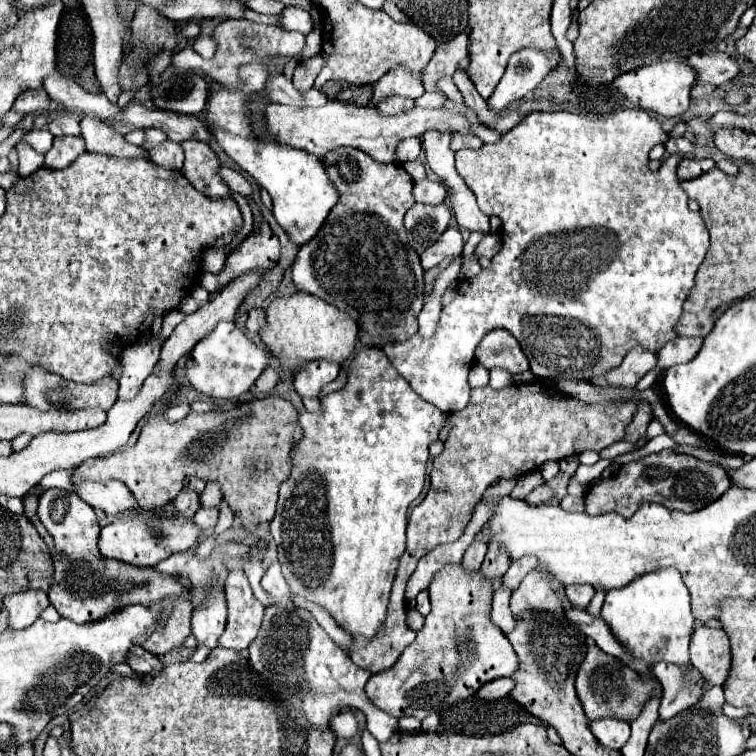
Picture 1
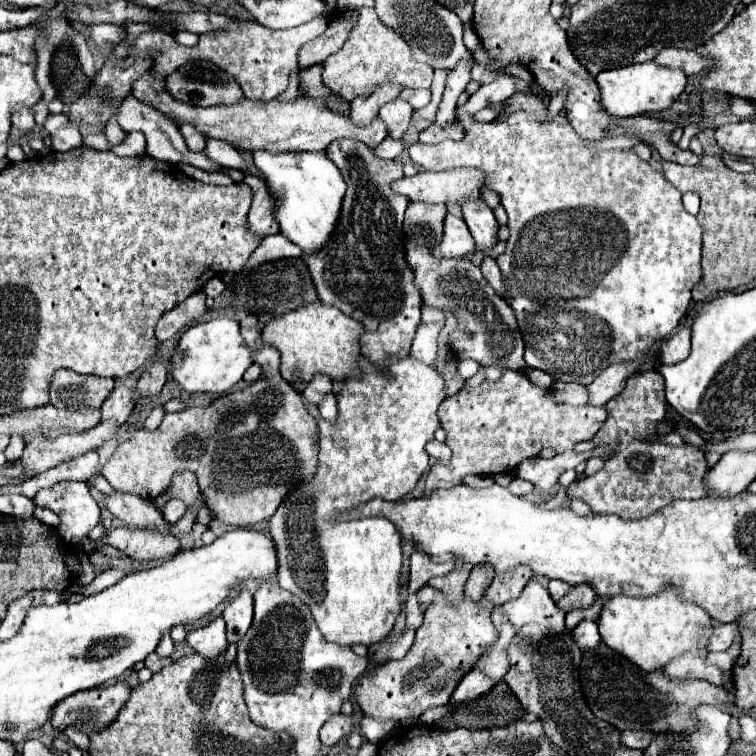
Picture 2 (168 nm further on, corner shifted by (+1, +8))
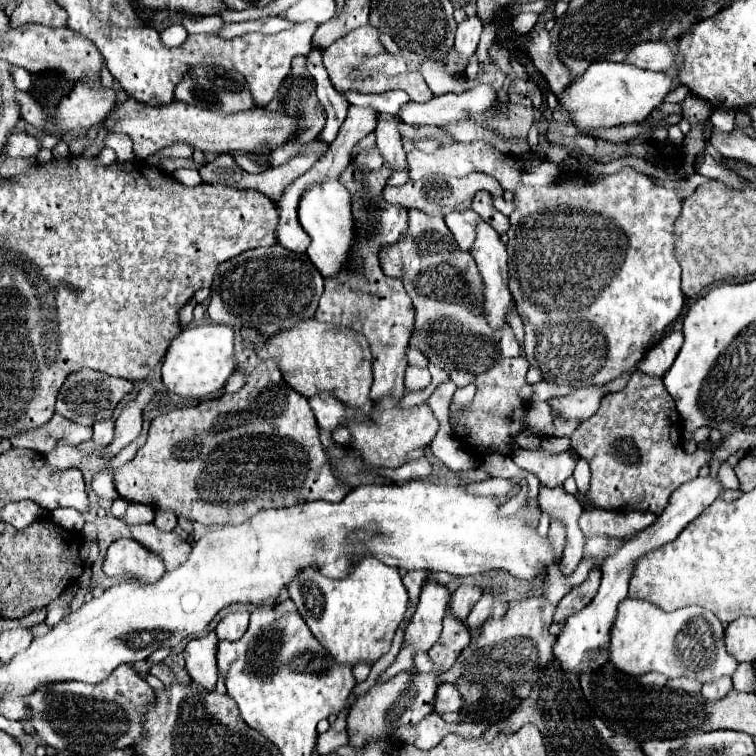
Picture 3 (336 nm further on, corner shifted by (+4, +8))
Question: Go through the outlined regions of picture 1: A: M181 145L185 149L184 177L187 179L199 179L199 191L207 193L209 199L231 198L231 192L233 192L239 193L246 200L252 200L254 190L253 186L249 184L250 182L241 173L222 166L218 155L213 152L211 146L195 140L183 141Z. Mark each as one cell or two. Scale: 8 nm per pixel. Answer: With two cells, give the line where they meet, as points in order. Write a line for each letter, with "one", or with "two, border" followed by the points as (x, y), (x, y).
A: two, border (222, 166), (219, 170), (219, 175), (232, 191)

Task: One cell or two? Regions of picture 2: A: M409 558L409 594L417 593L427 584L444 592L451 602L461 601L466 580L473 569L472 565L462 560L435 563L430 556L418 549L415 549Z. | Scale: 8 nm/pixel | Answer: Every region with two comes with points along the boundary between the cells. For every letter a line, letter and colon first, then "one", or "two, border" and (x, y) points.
A: two, border (456, 561), (453, 568), (446, 574), (434, 577), (427, 584)

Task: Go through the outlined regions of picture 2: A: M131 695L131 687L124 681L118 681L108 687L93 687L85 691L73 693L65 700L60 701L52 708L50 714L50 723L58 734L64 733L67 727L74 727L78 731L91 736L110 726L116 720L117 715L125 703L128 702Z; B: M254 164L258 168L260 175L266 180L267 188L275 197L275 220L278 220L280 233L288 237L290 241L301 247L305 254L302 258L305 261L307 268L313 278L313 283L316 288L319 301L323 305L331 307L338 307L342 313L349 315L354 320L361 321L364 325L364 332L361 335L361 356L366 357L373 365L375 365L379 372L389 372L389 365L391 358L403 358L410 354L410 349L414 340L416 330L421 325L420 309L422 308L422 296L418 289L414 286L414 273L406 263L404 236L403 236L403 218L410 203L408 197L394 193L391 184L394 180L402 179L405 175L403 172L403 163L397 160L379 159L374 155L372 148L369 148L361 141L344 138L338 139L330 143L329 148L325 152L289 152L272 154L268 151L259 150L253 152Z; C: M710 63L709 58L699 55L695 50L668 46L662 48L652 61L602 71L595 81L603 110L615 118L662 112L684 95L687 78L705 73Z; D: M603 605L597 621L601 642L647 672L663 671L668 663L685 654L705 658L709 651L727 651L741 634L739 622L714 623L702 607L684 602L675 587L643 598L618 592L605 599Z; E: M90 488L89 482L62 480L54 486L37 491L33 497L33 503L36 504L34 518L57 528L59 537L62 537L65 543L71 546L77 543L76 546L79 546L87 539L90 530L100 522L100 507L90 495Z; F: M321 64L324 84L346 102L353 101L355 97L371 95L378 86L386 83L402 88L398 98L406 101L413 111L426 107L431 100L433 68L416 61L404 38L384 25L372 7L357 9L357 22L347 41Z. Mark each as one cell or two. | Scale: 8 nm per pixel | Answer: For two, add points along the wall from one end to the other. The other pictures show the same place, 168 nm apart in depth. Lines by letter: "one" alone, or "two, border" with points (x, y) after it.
A: one
B: two, border (325, 151), (343, 178), (346, 189), (339, 217), (329, 240), (316, 252), (305, 254)
C: two, border (653, 61), (669, 68), (680, 68), (688, 76)
D: two, border (714, 623), (706, 644), (708, 652)
E: two, border (36, 506), (49, 508), (59, 519), (57, 527)
F: two, border (402, 88), (425, 88), (430, 90)

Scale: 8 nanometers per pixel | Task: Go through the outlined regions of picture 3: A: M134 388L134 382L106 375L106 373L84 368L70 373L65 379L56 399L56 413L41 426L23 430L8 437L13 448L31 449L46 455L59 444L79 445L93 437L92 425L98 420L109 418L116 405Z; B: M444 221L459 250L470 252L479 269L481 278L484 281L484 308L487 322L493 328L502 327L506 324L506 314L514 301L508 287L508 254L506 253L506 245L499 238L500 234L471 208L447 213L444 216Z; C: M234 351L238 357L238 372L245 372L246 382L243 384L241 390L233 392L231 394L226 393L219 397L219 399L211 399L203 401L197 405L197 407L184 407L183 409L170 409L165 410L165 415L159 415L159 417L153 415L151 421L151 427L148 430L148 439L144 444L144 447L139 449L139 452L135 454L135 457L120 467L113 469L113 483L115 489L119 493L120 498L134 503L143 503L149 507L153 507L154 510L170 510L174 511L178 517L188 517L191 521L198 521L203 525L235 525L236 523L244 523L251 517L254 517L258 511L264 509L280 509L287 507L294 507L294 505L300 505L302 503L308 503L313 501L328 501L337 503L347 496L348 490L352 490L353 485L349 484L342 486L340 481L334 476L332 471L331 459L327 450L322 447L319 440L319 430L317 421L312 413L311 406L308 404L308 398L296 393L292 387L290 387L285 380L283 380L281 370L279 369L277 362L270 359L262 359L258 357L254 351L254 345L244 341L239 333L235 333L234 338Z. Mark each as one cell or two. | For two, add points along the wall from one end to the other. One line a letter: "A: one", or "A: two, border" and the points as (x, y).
A: two, border (56, 413), (59, 412), (75, 422), (91, 426)
B: two, border (479, 217), (474, 225), (475, 235), (470, 251)
C: one

